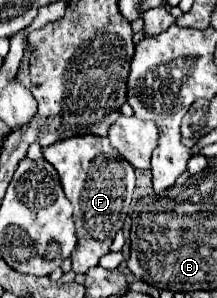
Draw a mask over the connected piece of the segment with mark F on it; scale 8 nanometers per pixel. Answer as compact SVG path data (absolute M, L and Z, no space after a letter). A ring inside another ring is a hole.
M73 136L53 146L43 148L45 160L59 172L65 196L73 204L73 220L77 228L77 248L71 254L73 270L85 274L97 266L101 256L111 250L117 230L123 228L131 208L131 194L135 188L135 168L123 160L107 138Z

